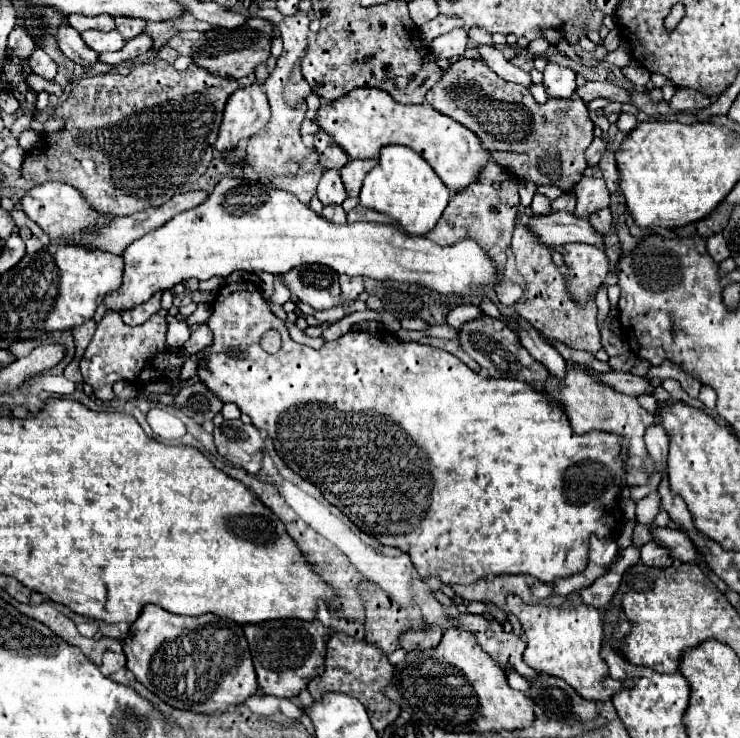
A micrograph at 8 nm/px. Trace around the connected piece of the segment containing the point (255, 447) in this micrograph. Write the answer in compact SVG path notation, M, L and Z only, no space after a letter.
M240 419L224 421L214 429L216 449L236 467L244 467L250 475L256 475L260 469L260 459L264 451L262 437L254 425L246 425Z

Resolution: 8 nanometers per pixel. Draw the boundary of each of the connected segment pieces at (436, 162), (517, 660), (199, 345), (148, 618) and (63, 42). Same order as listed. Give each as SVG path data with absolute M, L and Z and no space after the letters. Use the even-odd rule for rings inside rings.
M356 89L348 93L348 97L324 105L314 121L326 133L330 133L352 159L376 159L380 149L386 145L404 145L414 149L430 163L430 167L452 193L460 193L466 189L466 185L478 181L480 171L492 159L490 151L482 147L480 137L462 123L446 117L428 103L394 103L392 97L380 89Z
M458 613L460 627L466 627L478 637L478 643L482 649L506 671L516 671L524 679L534 679L540 673L528 667L522 659L522 653L526 649L526 643L520 641L514 633L506 633L500 623L486 621L482 615L470 615L470 613Z
M194 325L194 331L184 345L184 353L194 355L194 353L204 351L210 345L212 345L212 331L208 329L208 325Z
M146 605L124 639L126 667L134 677L176 709L194 713L222 713L256 695L258 683L240 625L222 621L214 613L182 617L158 605Z
M68 23L58 25L56 43L68 59L72 59L74 63L78 63L82 67L90 67L98 61L98 53L94 49L90 49L88 45L84 45L80 33L76 29L72 29Z

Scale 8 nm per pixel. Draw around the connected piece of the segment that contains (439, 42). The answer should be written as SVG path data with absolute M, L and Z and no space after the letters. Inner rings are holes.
M452 29L446 35L440 35L432 41L430 49L434 53L434 57L444 57L444 59L452 59L452 57L460 57L464 53L468 45L468 35L464 29Z

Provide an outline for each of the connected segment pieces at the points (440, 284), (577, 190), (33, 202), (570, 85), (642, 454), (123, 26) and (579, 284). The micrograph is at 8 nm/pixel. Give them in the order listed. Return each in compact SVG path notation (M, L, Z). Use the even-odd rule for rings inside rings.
M224 177L216 183L214 191L208 195L204 203L194 209L188 209L162 227L146 233L124 249L124 273L122 285L116 293L108 293L104 299L112 311L122 311L124 307L134 307L144 303L156 291L172 289L176 283L184 283L190 277L210 279L210 277L226 277L232 271L266 271L272 275L288 273L298 265L320 263L336 273L344 275L360 275L372 277L378 281L404 281L404 283L422 283L428 289L438 291L440 295L458 295L458 297L484 297L486 287L494 287L502 275L496 269L492 257L474 241L462 239L454 245L438 245L428 237L408 235L396 225L384 223L344 223L336 225L326 217L314 213L308 205L298 201L296 195L276 189L266 181L250 181L240 177Z
M582 177L574 187L574 195L578 199L576 217L588 217L590 213L610 205L610 191L602 177Z
M48 181L42 185L32 187L30 191L26 191L26 195L20 199L24 213L36 223L40 225L50 239L56 237L70 237L72 233L80 233L80 229L86 229L88 225L102 225L104 221L108 221L106 215L96 213L80 195L80 191L76 191L70 185L58 183L58 181Z
M548 63L544 69L544 87L548 97L570 99L576 91L576 73L568 67Z
M570 363L568 365L568 377L566 377L564 385L560 385L554 377L550 377L548 379L550 397L554 401L558 401L562 405L562 409L566 411L574 433L582 435L582 433L590 433L590 431L606 431L606 433L614 433L614 435L624 437L624 441L626 441L626 455L628 455L626 485L628 487L648 485L652 473L648 473L642 465L638 467L638 463L642 463L648 457L646 443L644 443L644 433L646 433L648 427L654 425L654 415L648 413L646 409L642 409L640 403L636 401L636 397L618 393L612 387L600 385L594 377L588 377L588 373L584 373L584 369L586 369L584 365Z
M116 17L114 19L118 33L128 41L140 33L144 33L146 29L146 21L144 19L132 19L132 17Z
M568 243L562 255L572 271L570 275L574 275L566 277L572 297L576 297L576 301L584 301L584 297L594 295L596 289L606 281L608 273L606 253L586 243Z

